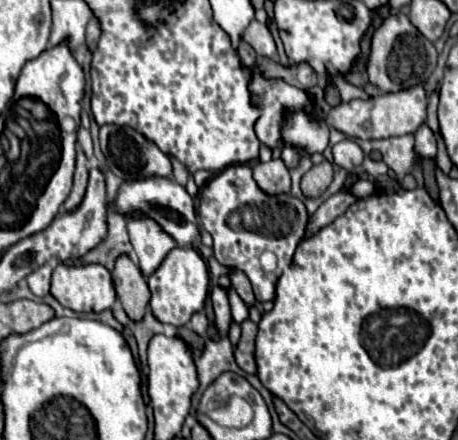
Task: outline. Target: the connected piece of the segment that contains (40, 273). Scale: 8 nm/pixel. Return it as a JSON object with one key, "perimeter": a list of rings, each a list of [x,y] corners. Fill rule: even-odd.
{"perimeter":[[[52,258],[50,262],[42,264],[40,268],[36,268],[32,274],[26,276],[26,282],[30,286],[30,290],[36,294],[36,296],[46,296],[50,292],[50,274],[52,270],[58,264],[58,260]]]}

